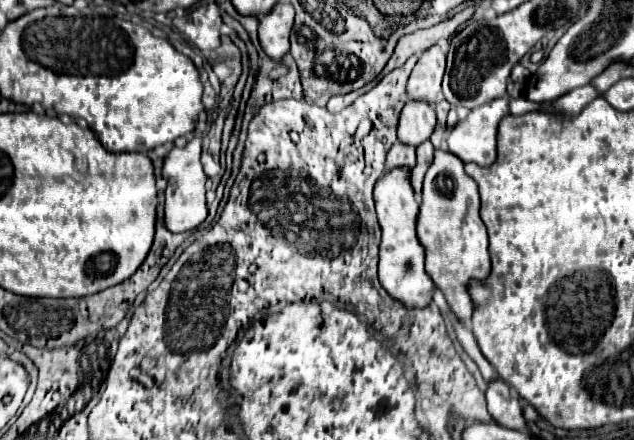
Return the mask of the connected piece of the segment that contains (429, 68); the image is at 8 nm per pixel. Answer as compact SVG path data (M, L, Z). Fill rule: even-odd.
M441 47L427 49L415 69L409 75L407 83L407 97L413 101L429 101L435 105L441 93L441 79L445 71L445 51Z

